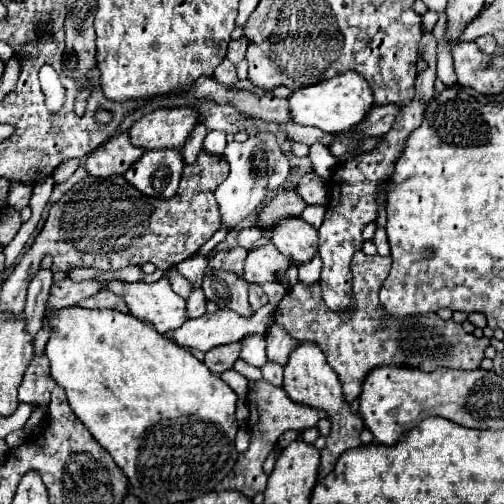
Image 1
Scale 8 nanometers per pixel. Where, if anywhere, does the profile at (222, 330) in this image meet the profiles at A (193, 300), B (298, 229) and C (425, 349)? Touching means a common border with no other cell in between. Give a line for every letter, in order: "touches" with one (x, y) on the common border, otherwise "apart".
A: touches (197, 316)
B: apart
C: touches (274, 313)

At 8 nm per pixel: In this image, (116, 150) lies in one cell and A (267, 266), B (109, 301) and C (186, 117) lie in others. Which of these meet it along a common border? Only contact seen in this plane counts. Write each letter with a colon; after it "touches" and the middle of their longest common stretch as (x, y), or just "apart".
A: apart
B: apart
C: touches (134, 144)

